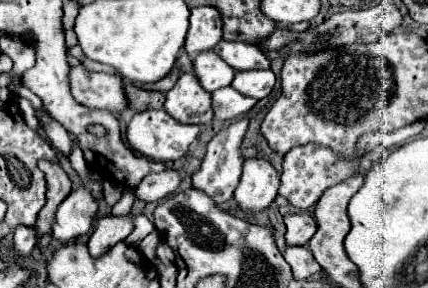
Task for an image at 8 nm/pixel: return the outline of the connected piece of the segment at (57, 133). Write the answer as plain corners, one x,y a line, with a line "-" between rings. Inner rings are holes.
38,111
38,117
42,119
42,123
44,123
44,131
46,131
50,143
54,145
54,149
60,151
62,155
70,155
72,141
70,141
70,137
68,137
68,131
66,131
58,121
50,119
44,111

